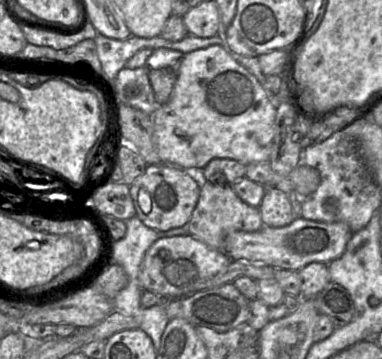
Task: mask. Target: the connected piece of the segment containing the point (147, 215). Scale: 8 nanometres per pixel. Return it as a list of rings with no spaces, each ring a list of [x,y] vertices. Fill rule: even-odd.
[[[172,164],[148,165],[146,171],[129,185],[136,216],[148,228],[168,231],[187,225],[201,188],[192,174]]]

